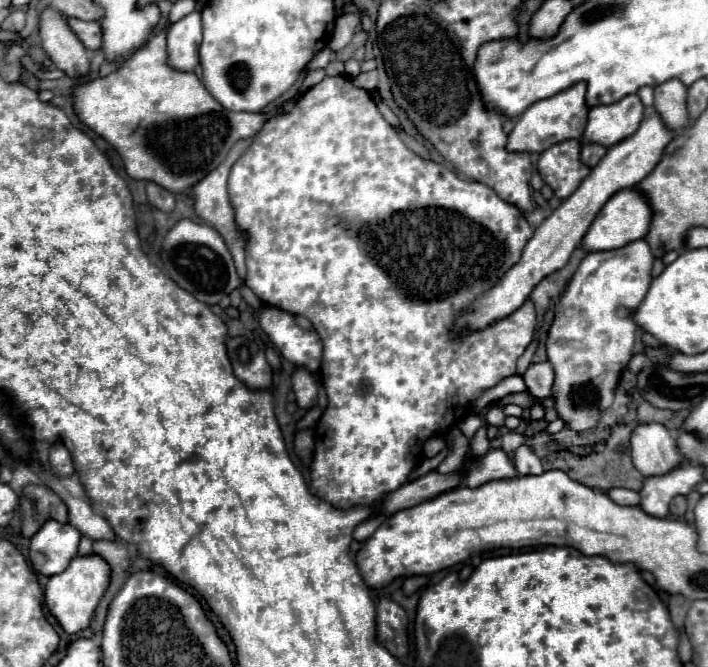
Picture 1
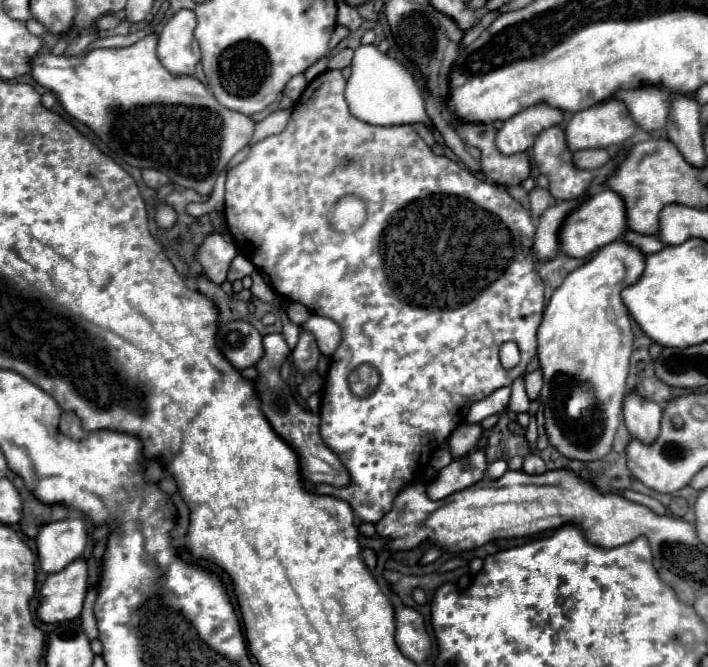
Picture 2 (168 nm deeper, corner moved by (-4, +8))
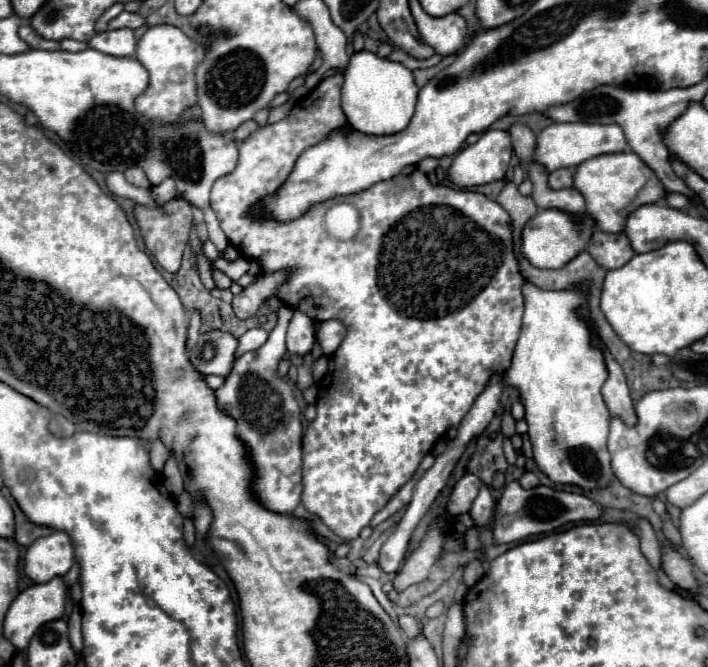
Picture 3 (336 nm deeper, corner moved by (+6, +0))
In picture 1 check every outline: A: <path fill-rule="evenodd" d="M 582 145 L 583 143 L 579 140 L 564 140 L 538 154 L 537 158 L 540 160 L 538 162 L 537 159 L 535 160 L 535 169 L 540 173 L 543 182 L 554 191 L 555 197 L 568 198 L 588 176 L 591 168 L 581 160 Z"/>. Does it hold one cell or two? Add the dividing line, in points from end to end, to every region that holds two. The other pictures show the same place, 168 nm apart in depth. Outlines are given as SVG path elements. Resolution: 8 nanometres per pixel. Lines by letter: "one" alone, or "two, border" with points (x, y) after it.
A: one

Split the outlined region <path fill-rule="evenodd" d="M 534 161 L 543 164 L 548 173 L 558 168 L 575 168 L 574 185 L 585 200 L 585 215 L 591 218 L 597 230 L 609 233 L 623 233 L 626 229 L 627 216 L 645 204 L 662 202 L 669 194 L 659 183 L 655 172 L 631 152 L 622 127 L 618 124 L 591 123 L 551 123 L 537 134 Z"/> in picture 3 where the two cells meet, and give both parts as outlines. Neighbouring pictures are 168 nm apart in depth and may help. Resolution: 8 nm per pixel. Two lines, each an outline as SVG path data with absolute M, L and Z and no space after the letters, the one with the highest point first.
M551 123L537 134L534 161L543 164L548 173L558 168L575 168L589 158L602 154L629 151L622 127L618 124Z
M634 152L602 154L589 158L575 167L574 188L585 200L585 215L591 218L597 230L609 233L623 233L627 216L645 204L662 202L669 194L659 183L655 172L643 163Z

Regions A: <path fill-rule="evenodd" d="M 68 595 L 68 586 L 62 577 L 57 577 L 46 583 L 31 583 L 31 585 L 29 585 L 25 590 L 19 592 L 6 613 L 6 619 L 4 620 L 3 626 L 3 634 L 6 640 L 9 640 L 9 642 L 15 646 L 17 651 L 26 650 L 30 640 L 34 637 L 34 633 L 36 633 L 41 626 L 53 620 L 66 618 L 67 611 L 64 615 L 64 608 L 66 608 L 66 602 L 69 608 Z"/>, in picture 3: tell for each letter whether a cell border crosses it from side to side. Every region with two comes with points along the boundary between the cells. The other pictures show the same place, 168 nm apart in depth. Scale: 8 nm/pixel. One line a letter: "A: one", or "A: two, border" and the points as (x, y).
A: one

